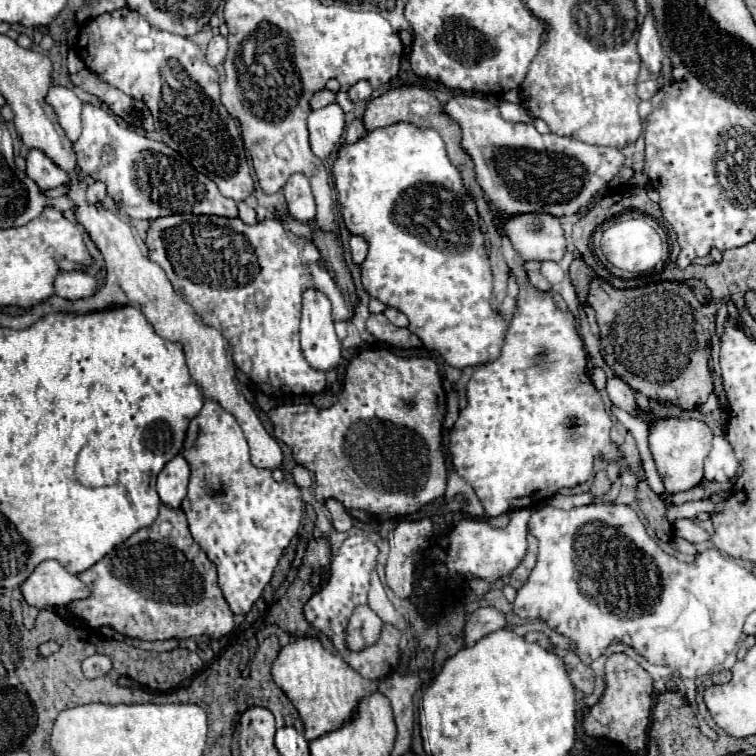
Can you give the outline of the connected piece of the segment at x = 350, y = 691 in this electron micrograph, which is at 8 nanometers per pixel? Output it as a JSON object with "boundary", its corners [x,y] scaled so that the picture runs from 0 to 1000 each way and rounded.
{"boundary":[[[386,843],[386,848],[370,858],[360,880],[360,896],[394,938],[407,980],[447,964],[466,948],[474,925],[500,911],[500,898],[481,898],[474,893],[455,872],[450,872],[450,866],[431,861],[418,843]]]}

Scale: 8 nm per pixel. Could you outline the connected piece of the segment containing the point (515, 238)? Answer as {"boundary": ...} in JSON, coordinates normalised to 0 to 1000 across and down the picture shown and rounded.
{"boundary":[[[701,282],[667,292],[664,308],[675,313],[696,345],[741,345],[749,335],[749,316],[741,290],[722,282]]]}

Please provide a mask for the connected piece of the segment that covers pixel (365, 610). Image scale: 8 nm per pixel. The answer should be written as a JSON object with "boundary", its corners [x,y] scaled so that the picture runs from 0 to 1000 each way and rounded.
{"boundary":[[[487,800],[471,803],[471,808],[460,824],[460,843],[458,843],[460,856],[468,861],[489,856],[500,845],[503,829],[505,829],[503,816]]]}

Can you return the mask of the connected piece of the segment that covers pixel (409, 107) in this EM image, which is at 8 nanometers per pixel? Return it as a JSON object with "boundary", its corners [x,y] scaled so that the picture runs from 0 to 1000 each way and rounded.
{"boundary":[[[534,112],[534,115],[526,115],[526,118],[519,118],[497,131],[492,131],[484,142],[484,149],[481,149],[481,163],[484,163],[484,171],[487,173],[495,173],[500,168],[511,168],[511,165],[519,165],[519,163],[529,163],[529,160],[540,160],[540,163],[548,163],[548,165],[556,165],[556,168],[563,168],[563,165],[571,165],[571,171],[577,171],[587,189],[590,189],[590,200],[593,200],[593,208],[595,213],[606,221],[606,226],[611,229],[611,237],[614,237],[614,247],[619,250],[619,255],[627,261],[630,271],[632,271],[632,282],[635,287],[640,290],[643,300],[646,300],[646,313],[648,313],[648,321],[651,321],[651,329],[648,329],[648,351],[651,351],[651,361],[653,361],[653,390],[651,390],[651,406],[653,409],[661,409],[664,403],[664,396],[669,390],[669,372],[672,372],[672,351],[661,335],[661,308],[659,308],[659,298],[656,298],[656,287],[653,287],[653,279],[648,276],[648,269],[643,269],[640,263],[640,253],[635,250],[635,245],[630,242],[630,226],[627,226],[627,216],[622,210],[622,205],[611,197],[611,173],[608,168],[603,165],[603,160],[598,160],[590,149],[587,149],[587,142],[585,136],[571,126],[566,123],[563,118],[553,115],[553,112]]]}

